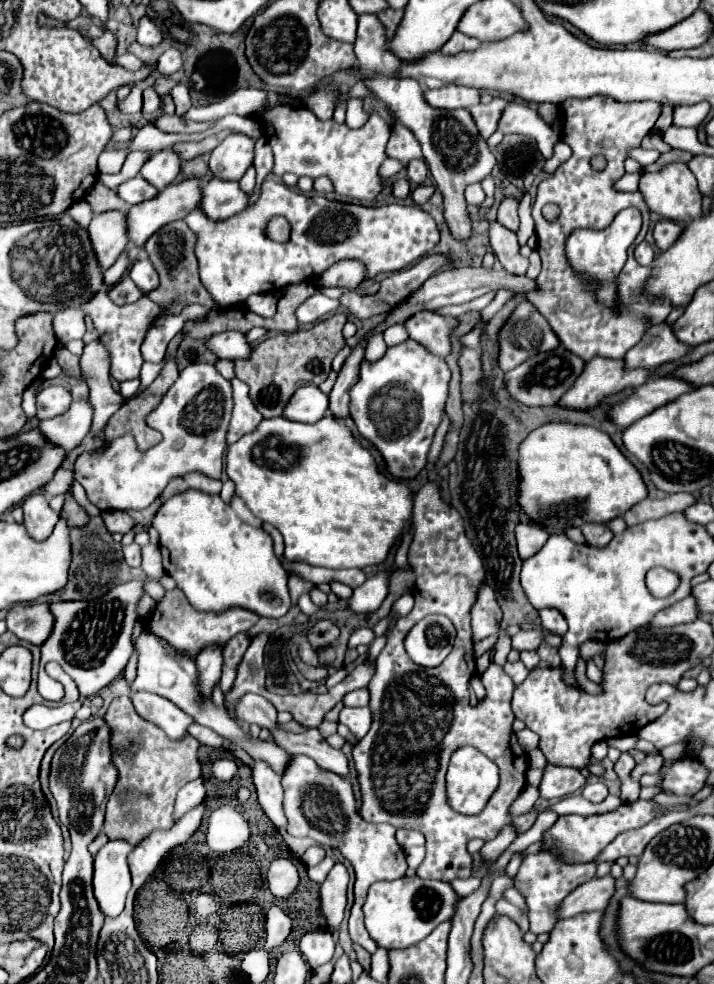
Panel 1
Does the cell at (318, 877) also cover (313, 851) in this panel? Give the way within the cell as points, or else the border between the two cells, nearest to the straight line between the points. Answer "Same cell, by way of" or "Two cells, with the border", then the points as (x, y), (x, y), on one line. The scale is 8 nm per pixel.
Two cells, with the border (307, 867), (312, 867), (316, 864), (319, 864), (329, 854)

